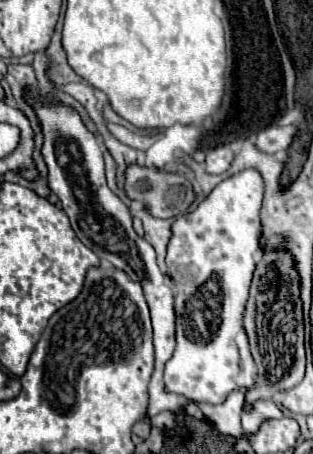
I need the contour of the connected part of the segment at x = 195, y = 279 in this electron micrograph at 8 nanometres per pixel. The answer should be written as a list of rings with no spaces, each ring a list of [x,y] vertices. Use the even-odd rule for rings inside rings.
[[[246,169],[242,173],[236,173],[232,175],[230,179],[222,181],[192,213],[188,215],[182,215],[174,221],[172,225],[172,239],[168,243],[168,255],[166,255],[166,265],[168,265],[168,273],[172,277],[172,283],[176,287],[176,293],[178,293],[178,299],[176,299],[176,313],[178,313],[178,333],[176,333],[176,351],[174,351],[174,357],[166,363],[166,371],[164,371],[164,383],[166,383],[166,389],[170,389],[172,393],[182,393],[198,403],[222,403],[230,391],[238,389],[238,373],[240,373],[240,367],[238,367],[238,361],[240,361],[240,355],[238,355],[238,347],[236,347],[236,333],[240,331],[242,327],[242,311],[244,311],[244,305],[246,305],[246,299],[248,299],[248,289],[250,289],[250,281],[252,281],[252,273],[254,273],[254,267],[256,267],[256,255],[258,255],[258,229],[260,229],[260,207],[262,207],[262,195],[264,195],[264,183],[262,183],[262,177],[258,171],[254,169]]]

